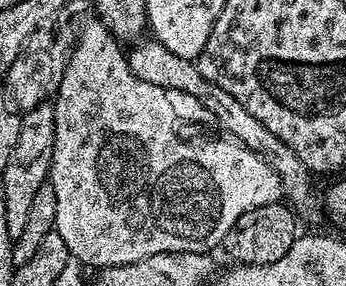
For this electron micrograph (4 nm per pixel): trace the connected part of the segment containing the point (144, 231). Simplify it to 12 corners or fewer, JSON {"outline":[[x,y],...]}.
{"outline":[[81,21],[53,231],[94,270],[209,253],[282,183]]}

